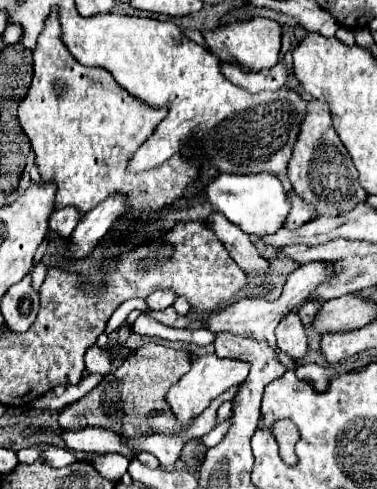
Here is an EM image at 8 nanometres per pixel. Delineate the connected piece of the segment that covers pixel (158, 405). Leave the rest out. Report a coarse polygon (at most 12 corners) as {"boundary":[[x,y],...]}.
{"boundary":[[135,349],[65,407],[63,429],[179,435],[165,397],[191,353]]}

